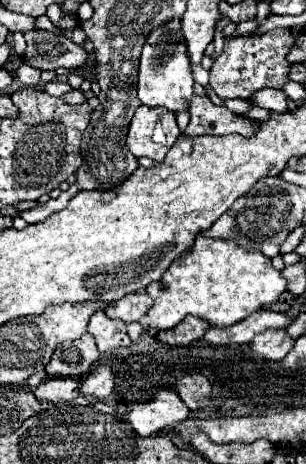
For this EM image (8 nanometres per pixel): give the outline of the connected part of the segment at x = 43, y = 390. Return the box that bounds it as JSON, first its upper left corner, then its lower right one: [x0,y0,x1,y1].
[34,378,78,402]

